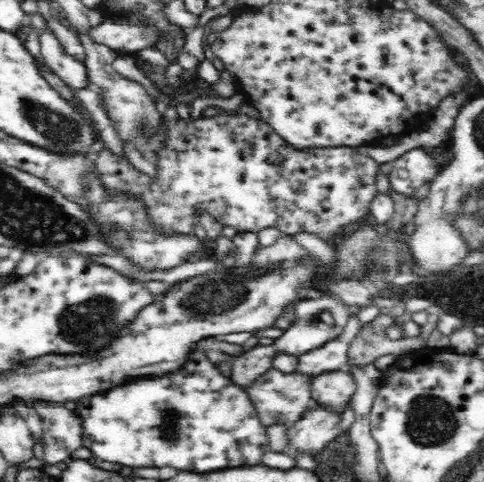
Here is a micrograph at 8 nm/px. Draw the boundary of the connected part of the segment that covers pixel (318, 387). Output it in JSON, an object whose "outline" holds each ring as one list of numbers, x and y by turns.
{"outline":[[329,371,313,377,311,395,317,403,336,407,342,414,350,407,355,386,355,378,350,371]]}

